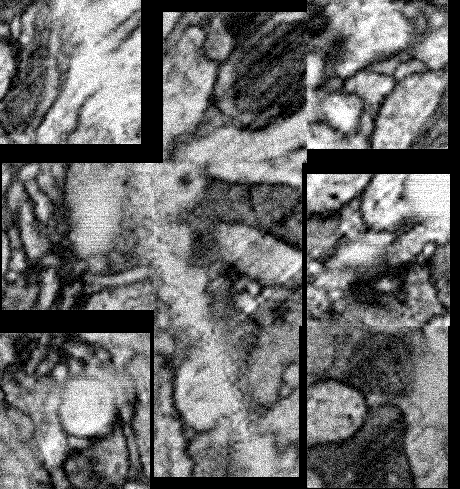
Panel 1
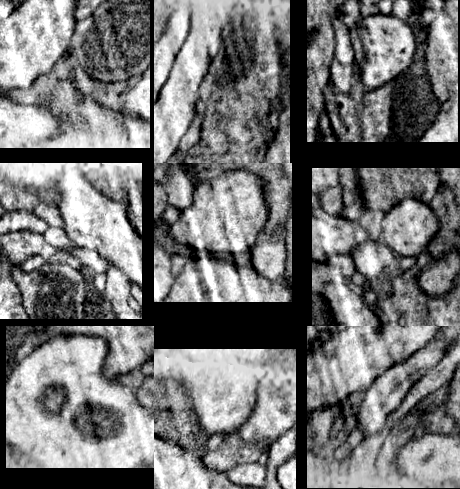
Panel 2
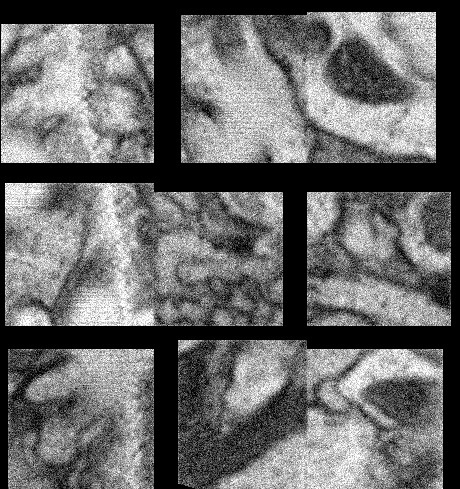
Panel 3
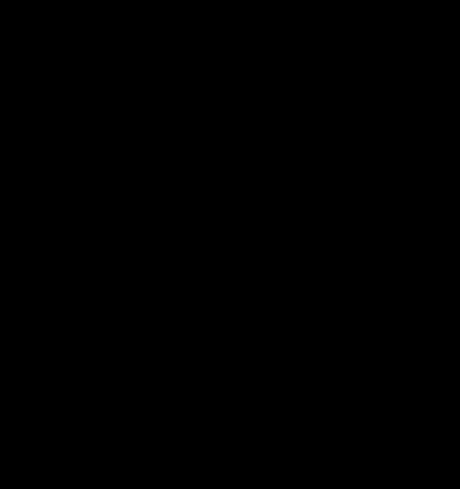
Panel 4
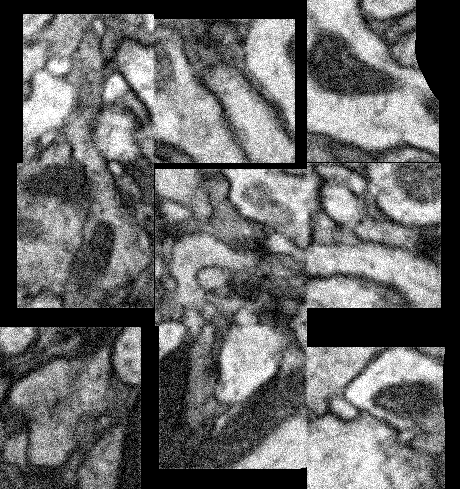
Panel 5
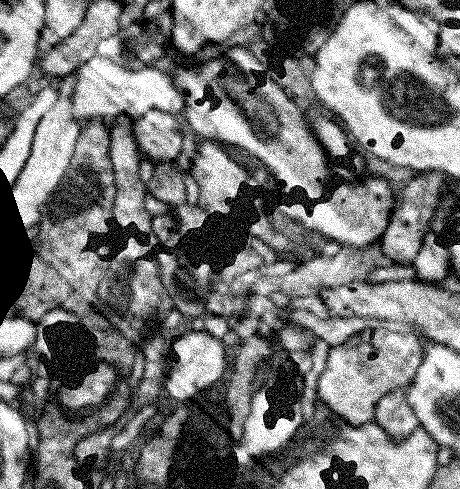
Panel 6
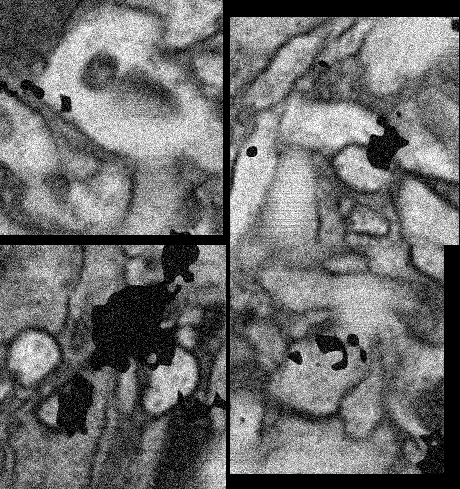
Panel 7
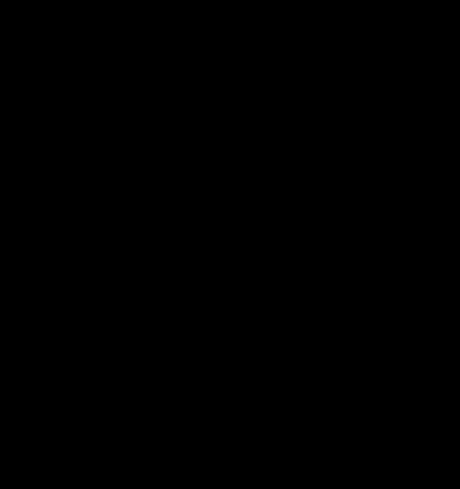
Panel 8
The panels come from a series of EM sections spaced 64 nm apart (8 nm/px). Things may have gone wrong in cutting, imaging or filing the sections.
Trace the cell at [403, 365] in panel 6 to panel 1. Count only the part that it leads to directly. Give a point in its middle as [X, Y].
[329, 413]

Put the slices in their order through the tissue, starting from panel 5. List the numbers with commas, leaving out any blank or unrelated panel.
5, 3, 6, 7, 2, 1

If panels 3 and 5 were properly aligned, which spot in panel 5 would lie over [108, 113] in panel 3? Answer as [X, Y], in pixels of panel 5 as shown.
[112, 143]

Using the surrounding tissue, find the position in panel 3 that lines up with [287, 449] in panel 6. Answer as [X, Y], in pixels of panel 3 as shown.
[267, 419]

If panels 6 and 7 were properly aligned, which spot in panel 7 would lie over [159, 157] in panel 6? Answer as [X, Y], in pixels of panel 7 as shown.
[359, 189]

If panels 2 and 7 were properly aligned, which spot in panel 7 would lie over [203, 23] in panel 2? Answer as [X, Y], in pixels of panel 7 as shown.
[246, 179]

